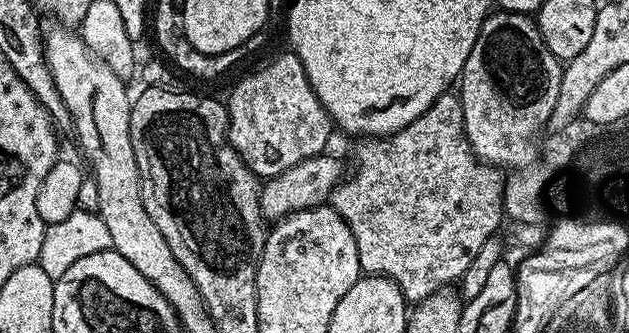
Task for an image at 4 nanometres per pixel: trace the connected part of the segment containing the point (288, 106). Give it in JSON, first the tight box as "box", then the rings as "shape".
{"box":[225,51,332,179],"shape":[[[293,51],[280,54],[271,65],[236,82],[230,93],[230,101],[227,100],[225,106],[230,120],[228,136],[232,147],[259,179],[275,177],[288,171],[288,167],[296,167],[296,163],[309,157],[323,156],[327,152],[326,144],[330,141],[330,129],[332,130],[330,116],[326,114],[326,108],[322,106],[312,83],[308,83],[308,75]]]}

